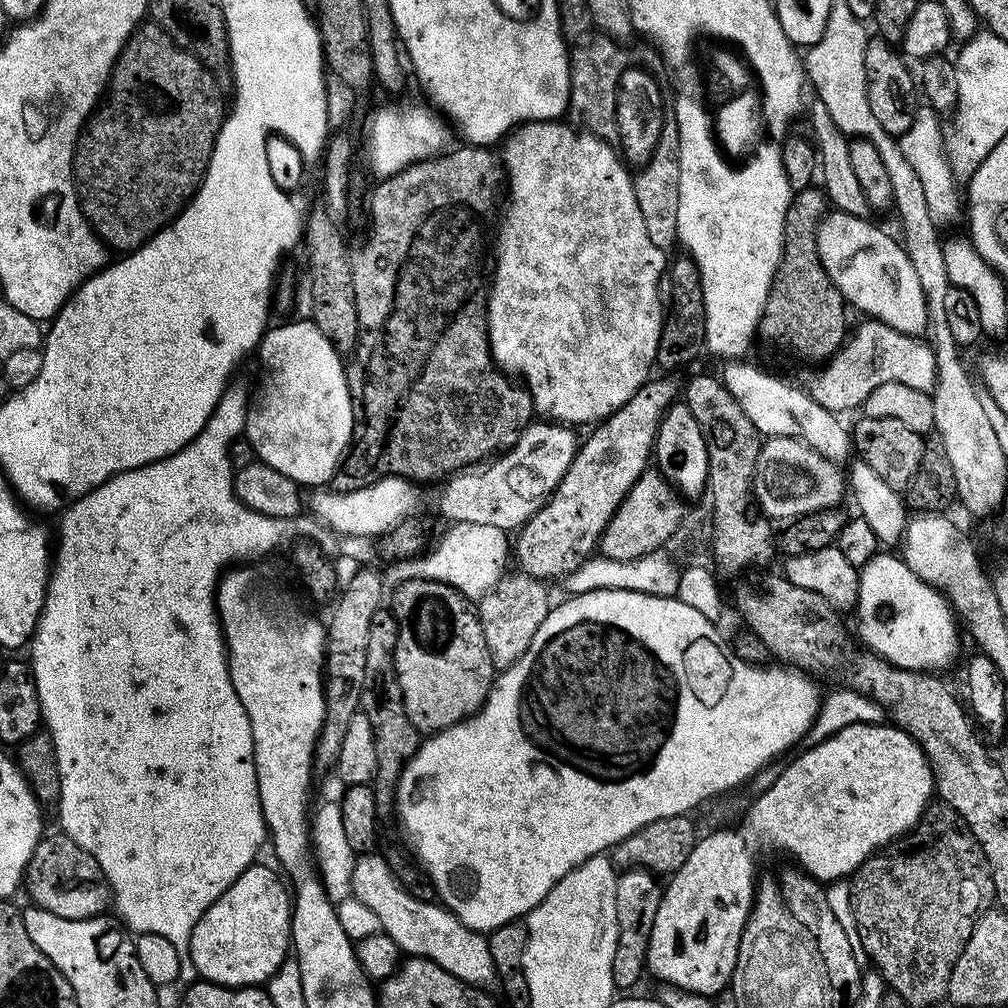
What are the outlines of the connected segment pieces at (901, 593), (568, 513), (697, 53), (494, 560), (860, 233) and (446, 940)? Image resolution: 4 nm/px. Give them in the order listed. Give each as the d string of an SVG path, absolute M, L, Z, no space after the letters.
M876 555L859 569L860 593L854 615L860 619L856 628L864 639L863 647L894 666L915 672L946 667L956 656L957 624L948 601L918 579L899 555L884 555Z
M649 379L641 388L623 404L620 409L609 416L607 420L597 423L591 429L588 441L579 445L576 456L560 487L552 493L551 499L543 504L539 510L528 520L514 540L514 560L517 560L519 571L528 573L537 578L549 578L548 576L564 576L576 571L589 559L591 552L597 551L600 543L600 535L606 530L606 526L612 521L625 496L638 482L643 472L649 471L650 461L654 456L656 446L656 433L660 431L660 422L668 409L678 400L678 388L672 380Z
M716 32L702 34L699 46L693 49L690 61L688 61L687 75L694 81L698 81L701 87L699 94L694 96L694 103L699 113L715 119L722 113L736 95L753 94L759 99L764 97L764 79L760 76L756 64L752 64L752 56L748 56L748 48L740 44L740 40L732 40L732 36L720 36Z
M453 523L451 527L452 529L437 542L433 552L425 551L419 558L405 563L403 575L449 584L469 598L484 596L498 583L505 571L504 563L510 560L509 533L488 525Z
M835 210L829 211L819 224L816 232L819 260L827 272L827 276L835 282L836 288L845 301L864 312L863 315L880 320L900 333L921 337L930 326L928 300L922 290L918 272L910 262L904 246L882 229L872 226L869 219L846 214Z
M360 854L355 857L352 878L352 895L358 898L378 914L381 929L400 947L401 953L408 956L420 956L423 960L442 966L454 978L467 984L488 986L497 979L496 967L490 958L490 946L485 933L476 932L466 926L443 904L428 900L419 900L411 896L400 885L392 868L377 854Z

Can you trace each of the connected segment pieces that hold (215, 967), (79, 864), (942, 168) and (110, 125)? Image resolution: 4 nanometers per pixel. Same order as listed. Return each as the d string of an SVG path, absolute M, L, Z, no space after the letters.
M263 862L251 864L246 871L238 874L236 881L226 890L226 894L219 896L210 906L210 910L206 910L202 918L198 918L198 926L194 926L192 931L188 953L197 973L207 983L223 984L226 988L264 986L276 973L283 960L289 959L292 938L292 900L281 873L275 867L273 868L267 868Z
M55 835L41 838L24 871L22 884L25 889L28 887L28 896L32 899L29 901L35 907L67 920L85 920L107 913L112 890L96 859L68 836Z
M927 104L919 105L914 122L910 124L910 129L898 138L898 143L904 159L912 166L912 170L923 185L930 220L937 229L944 230L946 226L963 221L964 204L961 193L959 196L957 190L958 178L953 174L948 162L948 153L944 146L944 128L940 126L939 120L941 119L938 113L932 107Z
M154 22L141 23L140 27L133 32L132 37L124 44L120 51L120 59L117 60L115 68L110 73L110 91L107 93L106 102L97 107L90 122L85 123L80 137L76 140L76 153L72 155L72 178L76 182L76 195L80 198L80 209L84 212L96 235L104 241L109 249L117 248L120 254L134 252L147 240L152 239L157 232L168 227L188 205L188 201L196 195L196 190L204 180L208 169L208 163L212 157L212 151L216 145L216 136L220 132L220 125L223 124L226 115L226 100L220 97L220 88L212 77L213 69L203 64L197 56L190 54L162 26Z

